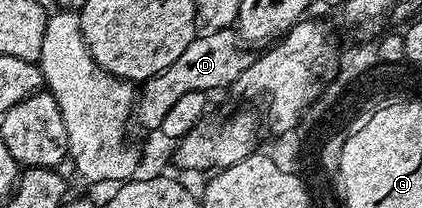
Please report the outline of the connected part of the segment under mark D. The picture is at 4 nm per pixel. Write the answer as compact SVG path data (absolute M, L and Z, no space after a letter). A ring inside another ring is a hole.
M233 29L210 30L206 34L199 33L184 48L182 53L173 64L168 64L164 72L152 76L147 82L141 83L136 94L136 122L146 130L157 131L161 127L164 116L172 109L172 104L184 96L184 92L213 92L233 87L234 81L248 67L252 61L252 54L249 54L241 45L234 46L236 34Z

